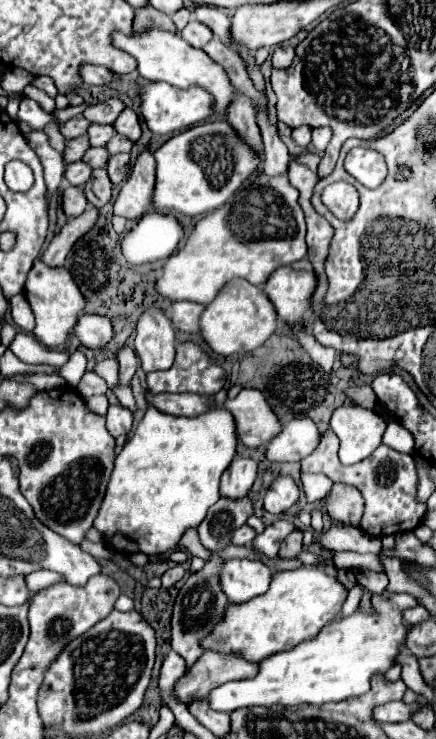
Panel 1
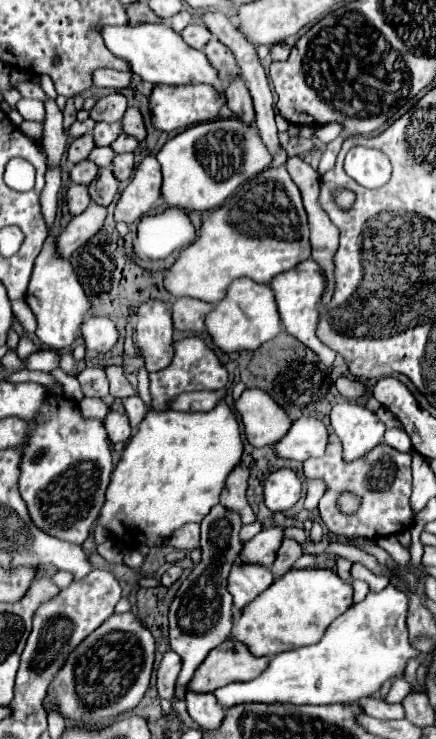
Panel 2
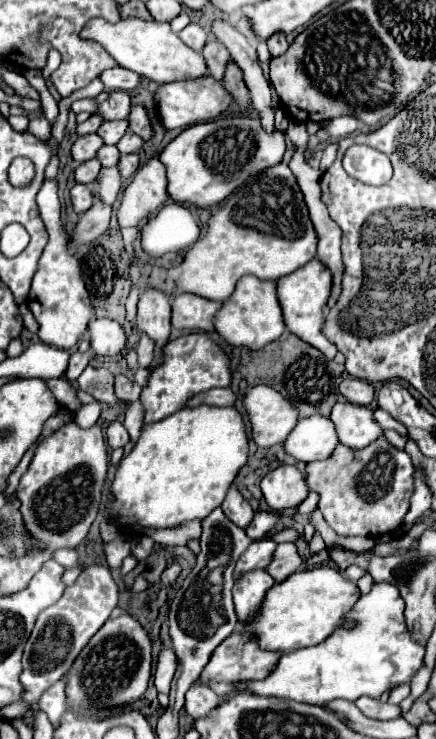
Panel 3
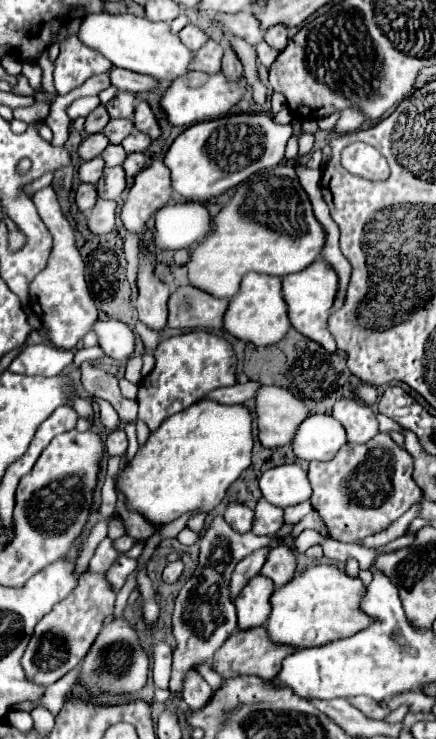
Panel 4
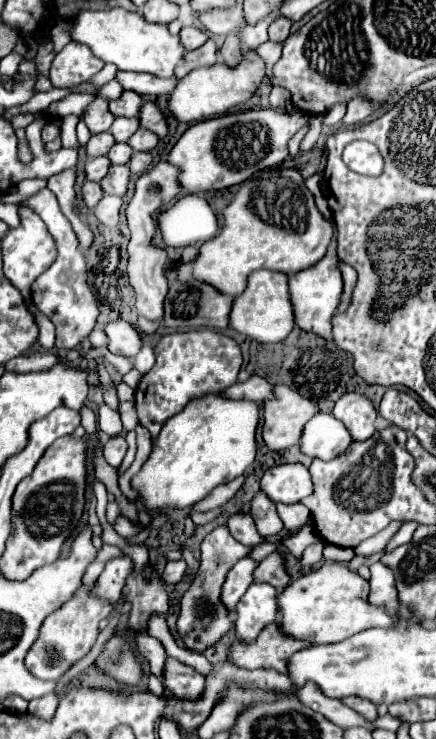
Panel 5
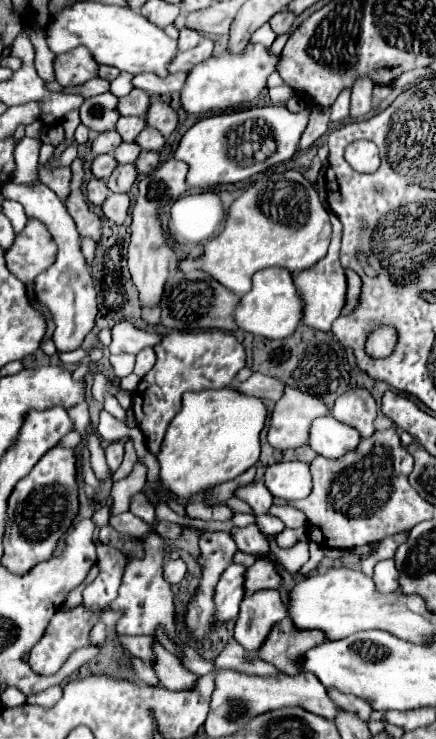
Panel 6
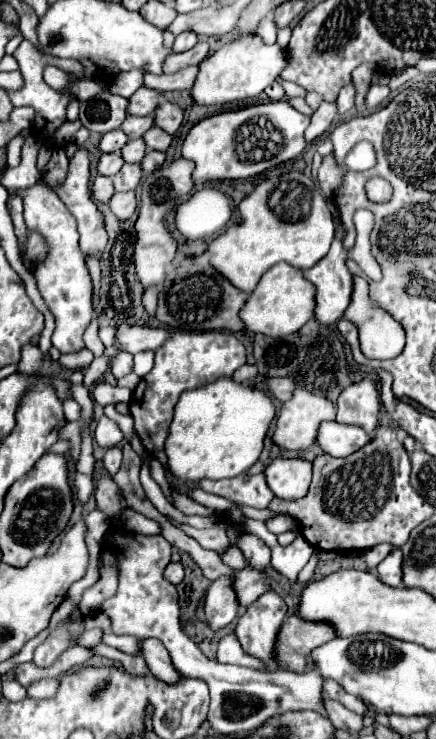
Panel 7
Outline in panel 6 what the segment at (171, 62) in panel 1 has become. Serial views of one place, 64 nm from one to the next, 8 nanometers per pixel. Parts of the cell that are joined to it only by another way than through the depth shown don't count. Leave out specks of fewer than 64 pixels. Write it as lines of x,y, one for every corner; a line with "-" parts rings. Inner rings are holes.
76,2
72,8
64,8
52,18
50,28
46,30
46,40
54,54
86,46
98,64
116,66
120,72
130,74
152,72
160,78
168,76
168,66
178,54
176,40
168,38
162,28
150,24
140,12
98,2

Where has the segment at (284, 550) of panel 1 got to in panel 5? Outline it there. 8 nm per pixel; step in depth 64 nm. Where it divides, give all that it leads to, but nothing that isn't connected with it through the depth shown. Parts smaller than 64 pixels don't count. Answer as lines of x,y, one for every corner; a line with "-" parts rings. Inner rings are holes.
272,552
270,556
266,556
260,562
260,566
256,568
256,572
254,572
254,582
268,582
278,592
284,590
288,586
288,582
290,582
284,558
278,552

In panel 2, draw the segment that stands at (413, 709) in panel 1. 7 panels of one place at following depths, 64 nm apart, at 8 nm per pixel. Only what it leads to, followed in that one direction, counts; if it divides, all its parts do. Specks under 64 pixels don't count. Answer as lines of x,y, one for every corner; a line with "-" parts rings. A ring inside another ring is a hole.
362,698
360,706
364,708
364,712
368,716
378,718
378,720
398,720
398,718
404,718
402,704
388,704
388,702
378,700
378,698

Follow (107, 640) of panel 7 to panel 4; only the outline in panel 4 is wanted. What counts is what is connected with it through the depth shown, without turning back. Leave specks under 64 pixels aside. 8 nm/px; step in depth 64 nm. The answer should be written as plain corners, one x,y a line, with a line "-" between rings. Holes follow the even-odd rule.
154,644
154,664
152,664
154,684
158,688
168,688
170,672
172,672
172,648
168,644

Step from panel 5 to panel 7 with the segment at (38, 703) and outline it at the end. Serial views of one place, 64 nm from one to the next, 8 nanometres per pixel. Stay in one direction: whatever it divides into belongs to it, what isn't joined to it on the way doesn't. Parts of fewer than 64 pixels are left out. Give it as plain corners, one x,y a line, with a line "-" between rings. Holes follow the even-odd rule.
40,680
32,686
28,686
28,696
44,696
44,698
52,698
56,696
58,690
58,680

